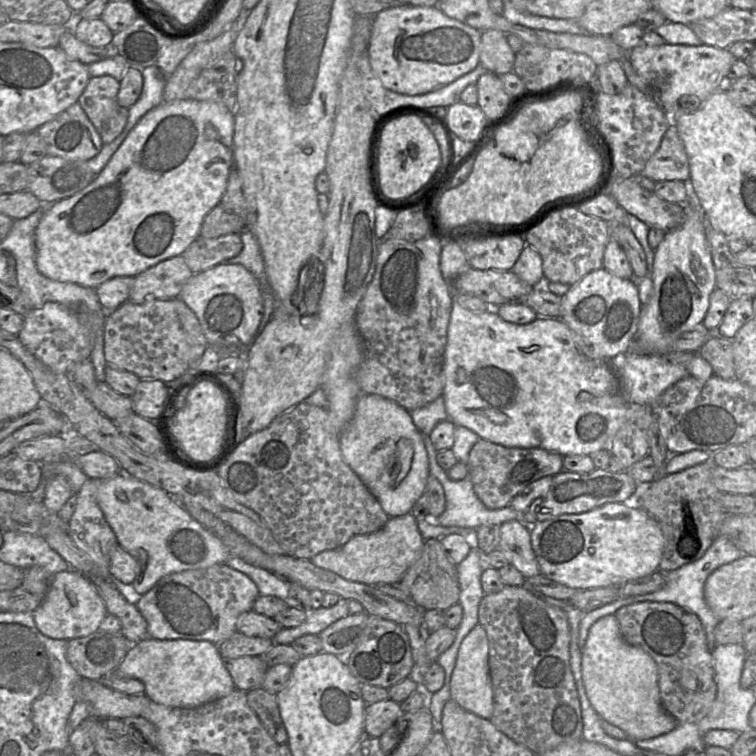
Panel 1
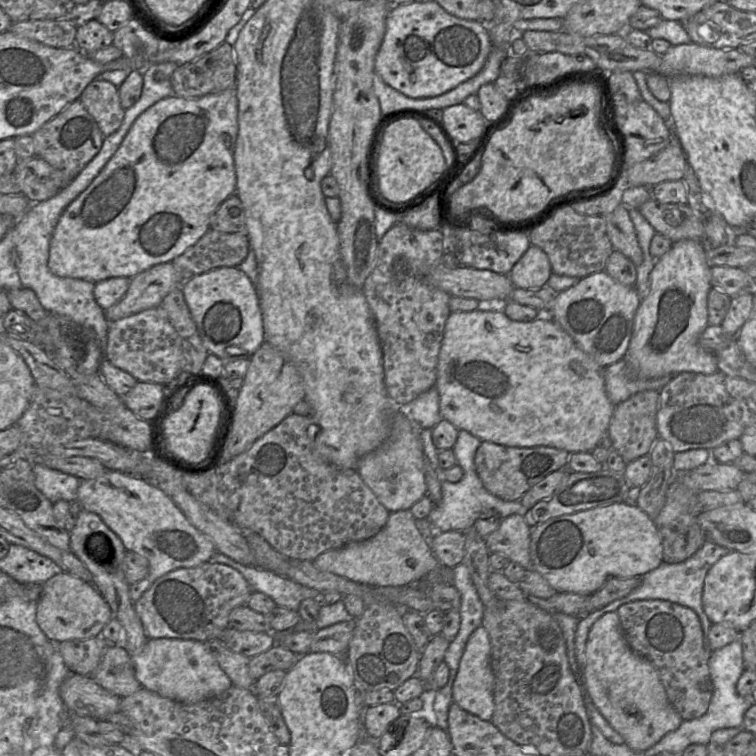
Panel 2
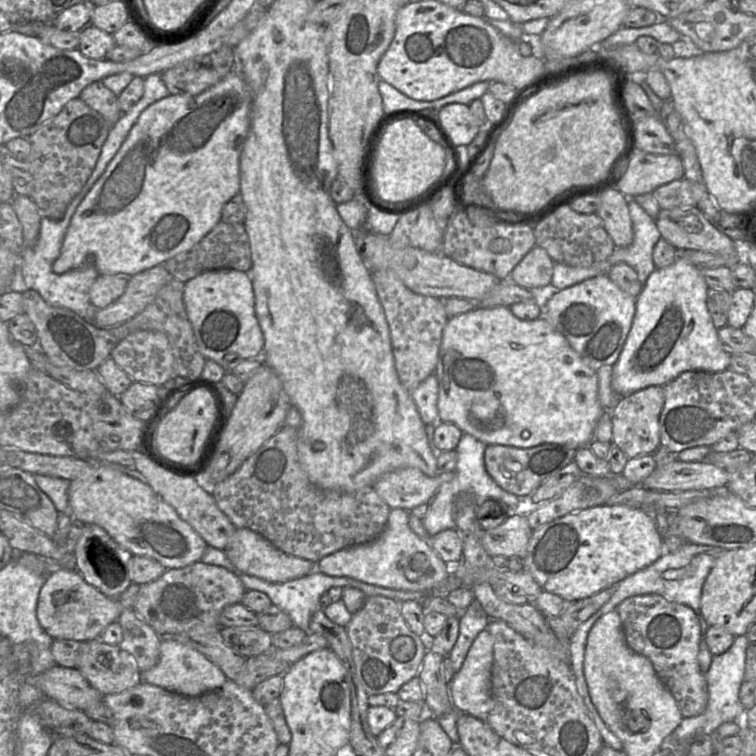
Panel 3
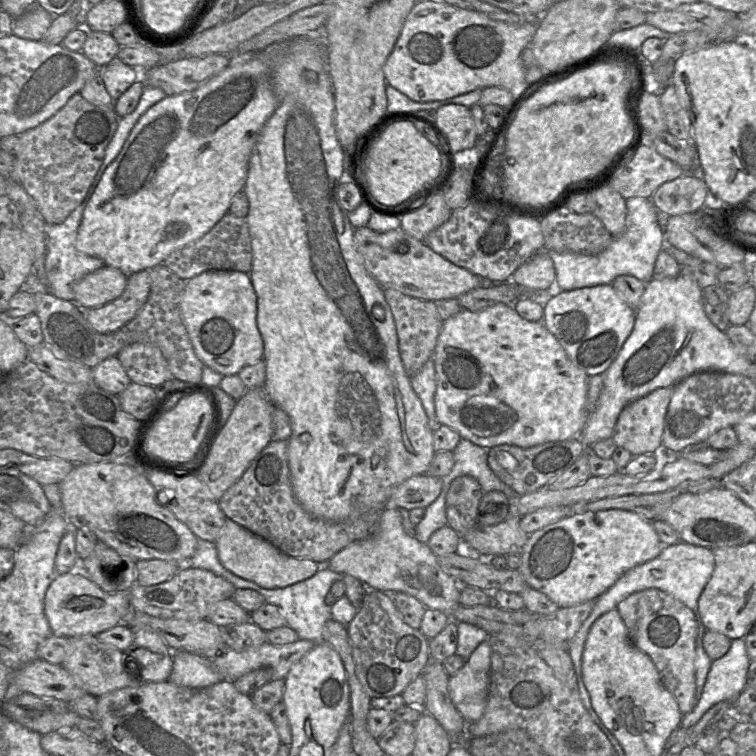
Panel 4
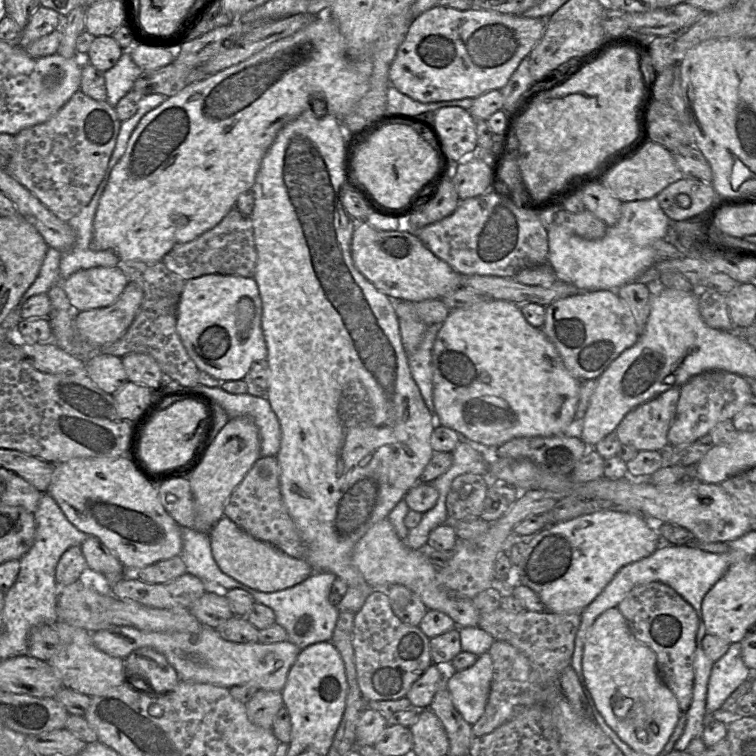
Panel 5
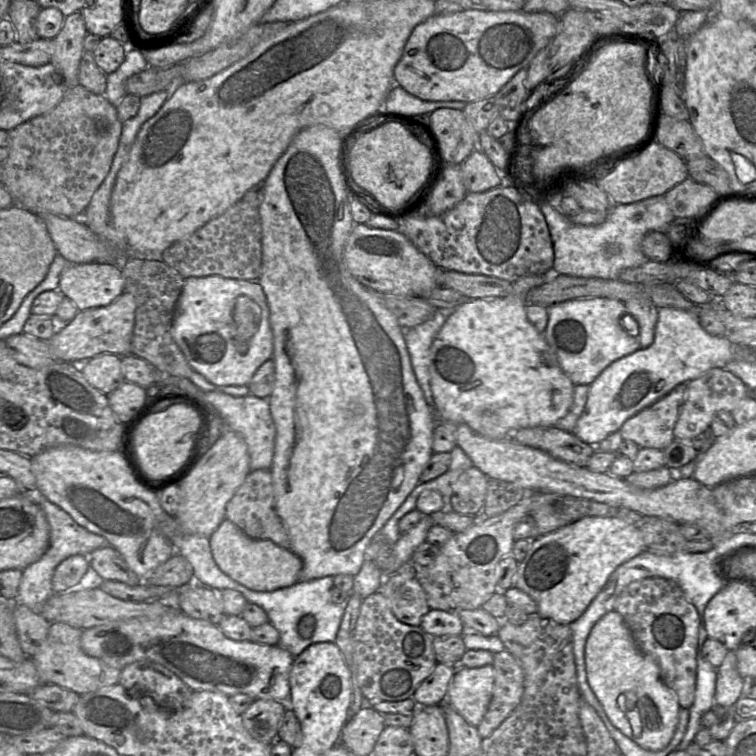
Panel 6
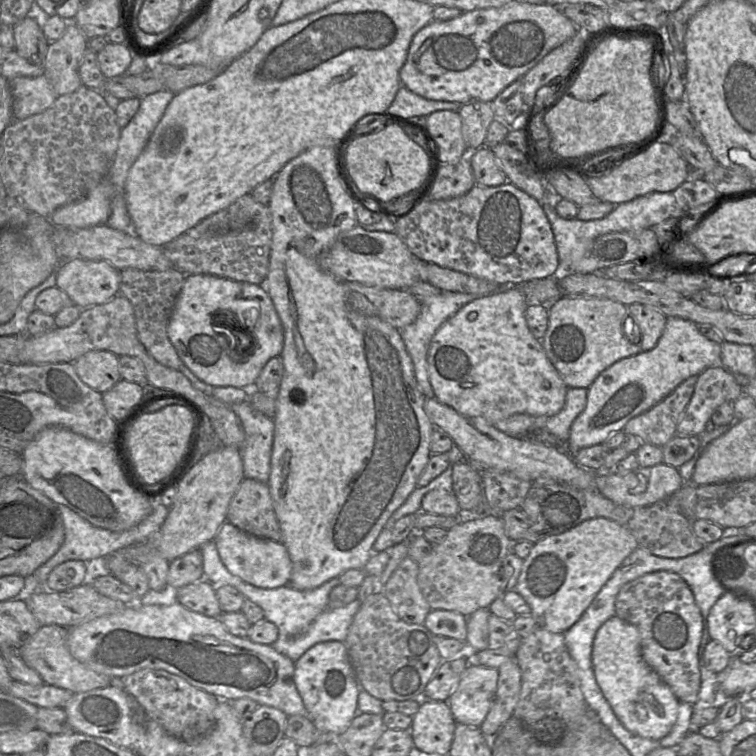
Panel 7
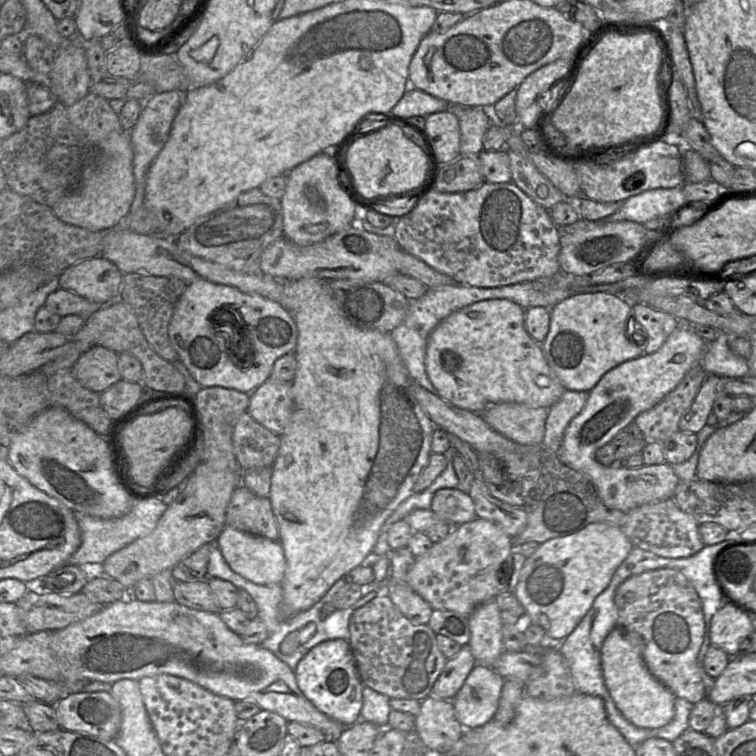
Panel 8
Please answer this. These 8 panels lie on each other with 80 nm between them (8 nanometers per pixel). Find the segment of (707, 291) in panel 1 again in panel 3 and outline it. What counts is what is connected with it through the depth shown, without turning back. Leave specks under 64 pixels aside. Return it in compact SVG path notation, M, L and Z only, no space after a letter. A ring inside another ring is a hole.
M681 258L650 274L636 298L631 329L613 365L612 388L619 396L648 386L664 386L686 371L729 369L731 354L721 344L707 308L708 288L701 270Z

